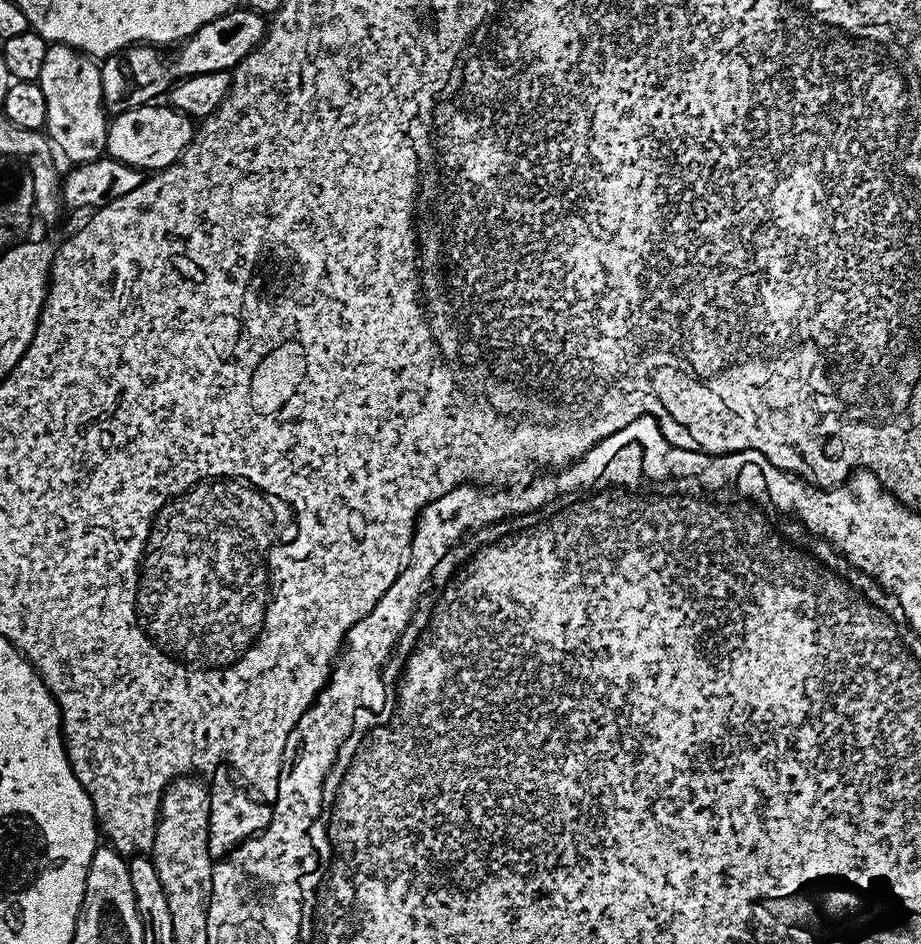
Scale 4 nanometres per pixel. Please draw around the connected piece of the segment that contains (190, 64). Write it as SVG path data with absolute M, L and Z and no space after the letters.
M237 6L231 12L214 18L179 45L180 57L176 60L177 77L197 76L211 72L231 73L264 41L266 20L259 12L247 6Z

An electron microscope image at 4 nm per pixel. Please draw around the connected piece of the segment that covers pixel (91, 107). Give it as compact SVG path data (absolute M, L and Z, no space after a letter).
M49 43L38 83L46 100L46 135L55 151L73 165L101 159L106 152L109 117L102 98L100 64L69 44Z

